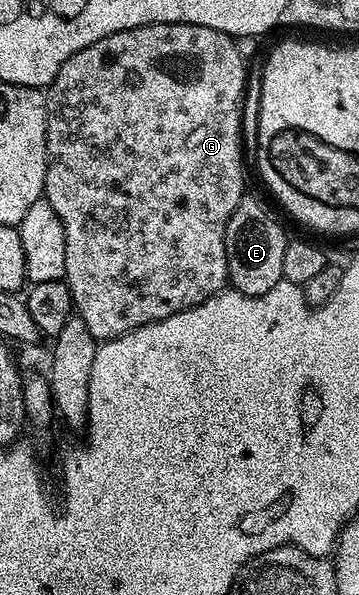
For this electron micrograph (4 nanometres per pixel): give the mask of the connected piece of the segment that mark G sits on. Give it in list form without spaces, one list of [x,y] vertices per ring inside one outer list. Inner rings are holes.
[[[168,22],[167,24],[147,24],[139,28],[127,28],[123,32],[115,32],[111,36],[103,36],[103,40],[95,40],[87,48],[75,52],[59,68],[55,80],[47,87],[45,94],[45,193],[43,197],[55,208],[55,216],[63,220],[63,232],[67,236],[67,268],[65,269],[64,281],[69,286],[73,297],[73,308],[76,317],[87,324],[87,332],[98,340],[118,338],[129,334],[135,328],[143,328],[152,322],[163,320],[175,312],[183,312],[192,306],[198,306],[207,301],[211,296],[221,293],[226,289],[229,280],[229,269],[227,268],[227,252],[225,251],[225,226],[231,220],[235,208],[240,204],[241,199],[246,197],[245,190],[245,162],[241,159],[241,101],[245,98],[245,62],[237,51],[238,43],[232,37],[215,28],[203,28],[195,24],[183,24],[182,22]]]

